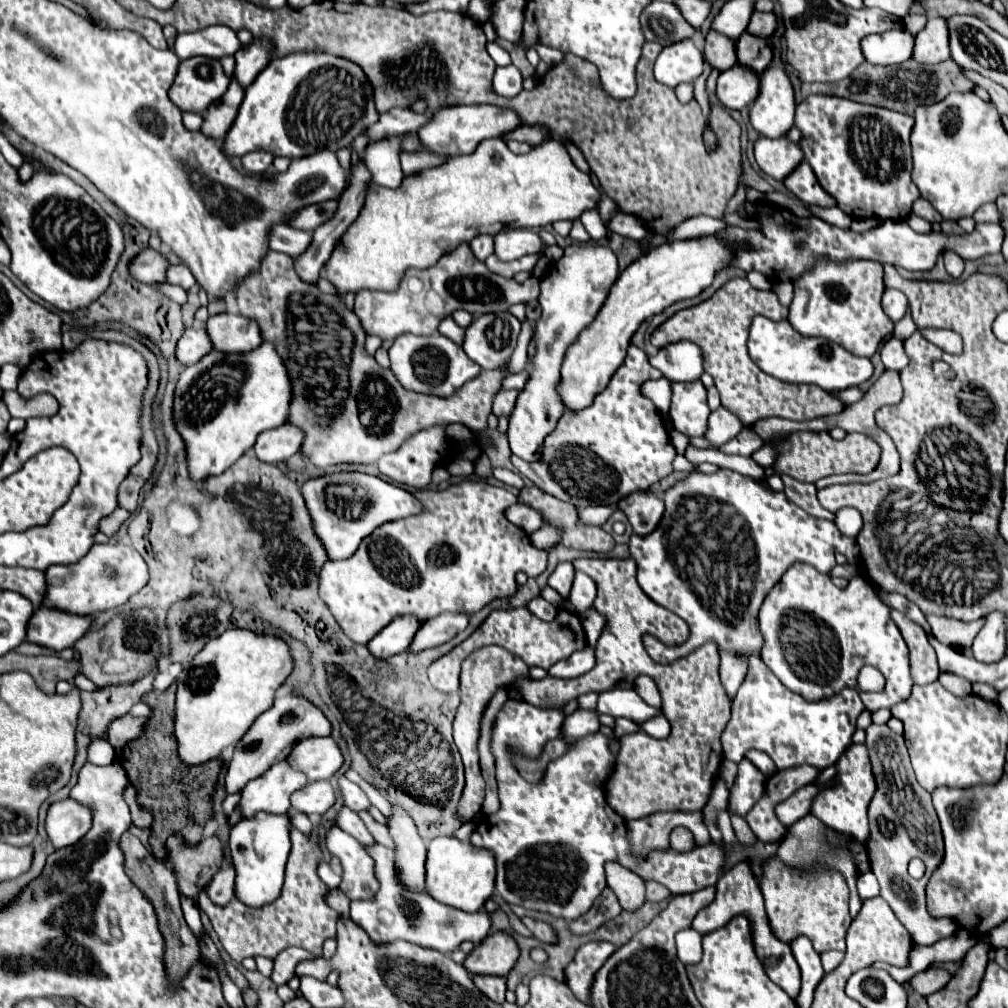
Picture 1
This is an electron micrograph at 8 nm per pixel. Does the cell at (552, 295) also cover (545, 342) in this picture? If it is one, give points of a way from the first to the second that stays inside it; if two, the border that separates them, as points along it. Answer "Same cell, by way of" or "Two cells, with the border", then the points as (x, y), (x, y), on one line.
Same cell, by way of (558, 318)

